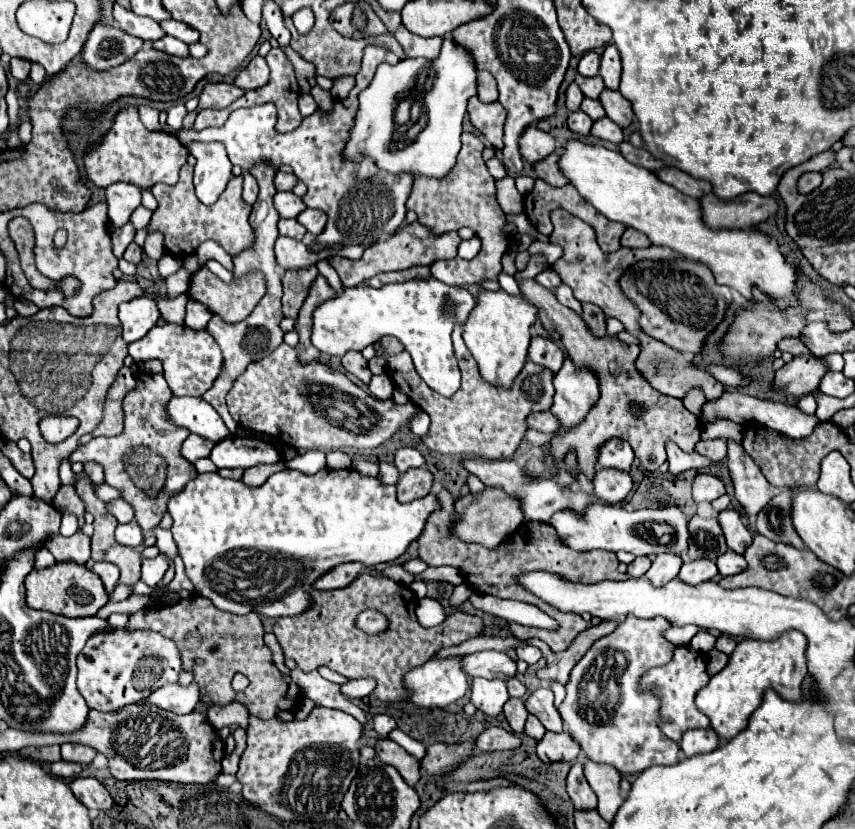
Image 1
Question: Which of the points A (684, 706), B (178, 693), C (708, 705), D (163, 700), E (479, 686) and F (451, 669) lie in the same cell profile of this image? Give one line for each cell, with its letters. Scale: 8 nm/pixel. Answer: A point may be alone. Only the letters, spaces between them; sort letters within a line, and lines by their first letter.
A
B D
C
E
F

